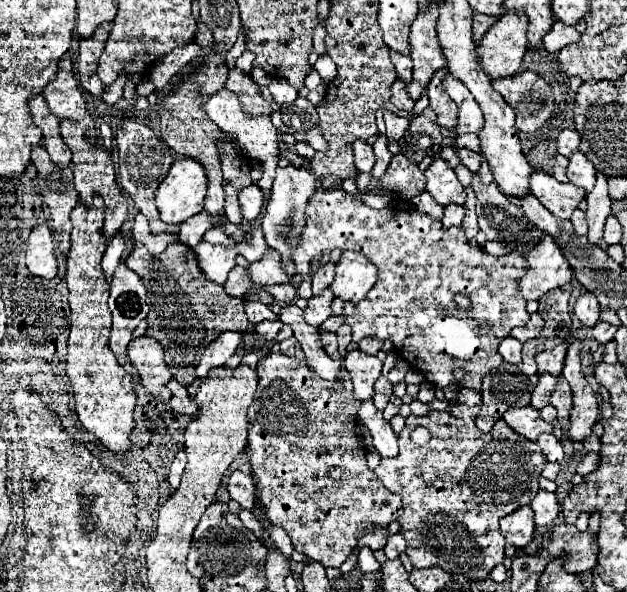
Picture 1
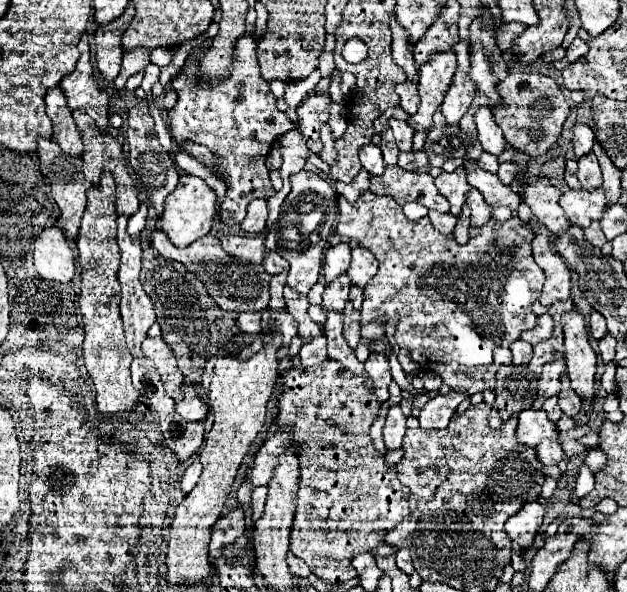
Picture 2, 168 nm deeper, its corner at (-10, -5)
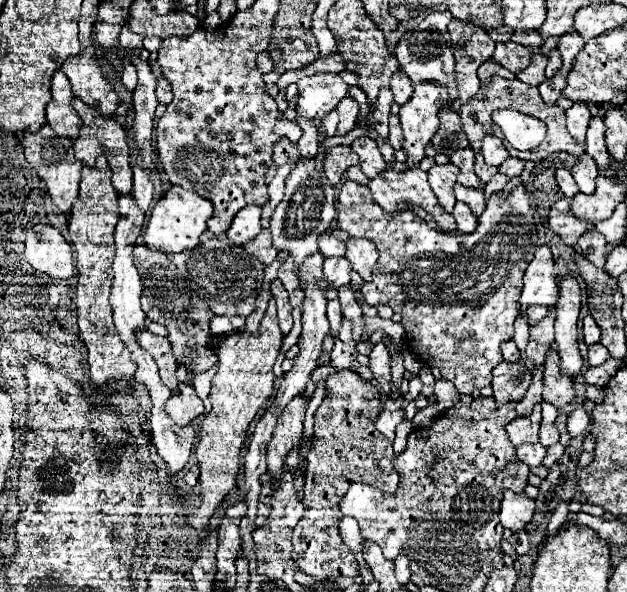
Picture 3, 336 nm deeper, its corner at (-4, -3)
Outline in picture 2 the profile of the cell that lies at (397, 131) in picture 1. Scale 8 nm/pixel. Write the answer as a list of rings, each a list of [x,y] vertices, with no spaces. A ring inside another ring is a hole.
[[[390,119],[388,125],[394,131],[394,139],[396,139],[398,149],[400,151],[410,151],[412,149],[412,135],[414,135],[410,125],[406,121],[400,121],[400,119]]]

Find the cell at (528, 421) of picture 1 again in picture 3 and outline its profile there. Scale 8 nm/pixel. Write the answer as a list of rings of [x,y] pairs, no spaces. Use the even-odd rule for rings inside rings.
[[[540,405],[534,407],[532,415],[528,417],[516,417],[506,425],[508,437],[514,447],[520,447],[524,443],[536,443],[538,441],[538,429],[540,429]]]

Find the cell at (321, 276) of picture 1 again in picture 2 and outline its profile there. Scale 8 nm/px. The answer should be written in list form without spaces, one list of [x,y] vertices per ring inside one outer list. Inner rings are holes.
[[[338,243],[334,247],[328,247],[324,255],[324,277],[330,283],[336,279],[340,273],[348,269],[350,263],[350,245],[348,243]]]

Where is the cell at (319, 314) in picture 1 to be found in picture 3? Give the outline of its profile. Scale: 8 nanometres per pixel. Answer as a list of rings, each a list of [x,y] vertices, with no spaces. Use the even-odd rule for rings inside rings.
[[[330,257],[324,261],[324,279],[330,289],[340,289],[350,283],[350,263],[346,257]]]

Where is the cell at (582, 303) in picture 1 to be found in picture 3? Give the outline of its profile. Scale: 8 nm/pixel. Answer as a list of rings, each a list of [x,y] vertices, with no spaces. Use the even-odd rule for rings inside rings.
[[[590,315],[584,317],[584,327],[582,327],[582,331],[584,331],[584,343],[586,343],[586,345],[594,345],[594,343],[600,341],[600,327],[596,325],[596,321],[594,321]]]

